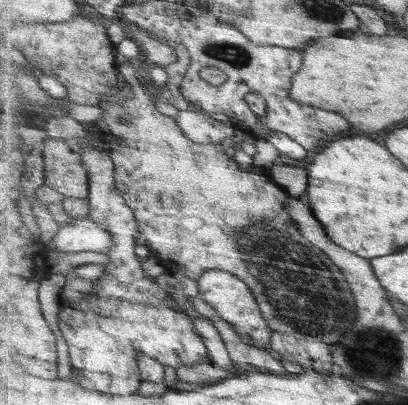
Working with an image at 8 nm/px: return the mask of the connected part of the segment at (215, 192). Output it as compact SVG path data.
M134 89L134 98L127 99L125 103L116 102L111 103L107 98L99 103L100 107L106 110L106 113L101 119L96 121L96 124L103 131L103 138L108 145L108 153L116 163L116 182L119 186L120 192L128 199L128 204L136 211L136 218L138 219L141 232L148 239L159 239L159 243L165 247L161 251L167 251L169 257L173 257L179 268L188 277L197 280L205 275L209 270L222 269L234 274L237 274L241 279L244 279L253 289L253 294L256 295L260 303L261 309L264 310L264 316L268 318L269 325L272 326L273 334L271 345L278 353L282 354L285 360L300 364L307 370L315 370L323 373L330 373L335 365L334 345L341 343L345 336L353 329L354 323L358 319L358 302L353 293L352 285L349 283L348 277L343 270L333 262L323 249L319 249L317 245L313 245L311 241L307 241L303 237L303 230L301 230L300 223L295 220L291 213L288 212L287 201L291 197L276 184L272 182L265 173L255 171L249 167L245 168L243 165L237 163L234 158L229 157L225 153L225 147L220 143L217 144L203 144L201 142L195 143L179 124L179 121L163 115L161 111L157 110L155 104L157 99L147 96L147 93L142 89Z

